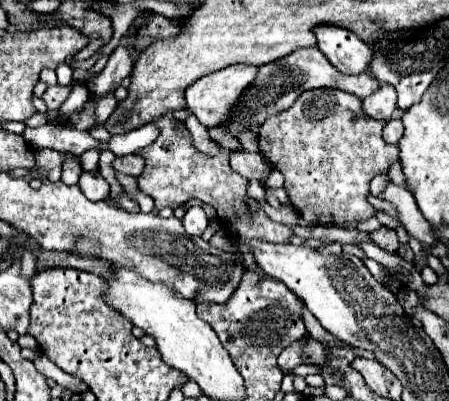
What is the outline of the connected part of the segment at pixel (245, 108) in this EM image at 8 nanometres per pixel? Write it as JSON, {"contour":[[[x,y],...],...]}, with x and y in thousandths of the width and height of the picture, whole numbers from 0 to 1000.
{"contour":[[[668,120],[659,130],[650,130],[637,145],[610,150],[601,160],[579,165],[575,195],[566,200],[566,209],[543,229],[543,239],[535,244],[517,294],[499,309],[508,319],[508,329],[517,339],[526,339],[539,324],[552,324],[561,309],[588,309],[588,299],[606,284],[619,284],[637,269],[646,269],[655,259],[655,249],[677,229],[677,224],[695,224],[695,219],[753,219],[766,229],[780,229],[788,239],[797,239],[802,249],[811,249],[820,234],[837,229],[846,219],[846,204],[824,185],[784,185],[771,190],[762,180],[753,180],[731,150],[726,140],[708,125],[708,120]]]}

